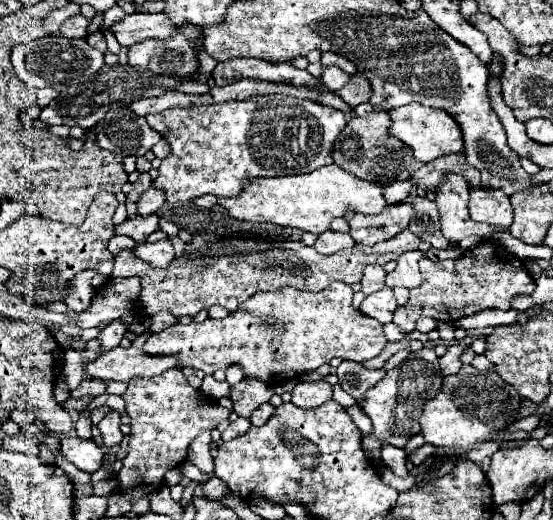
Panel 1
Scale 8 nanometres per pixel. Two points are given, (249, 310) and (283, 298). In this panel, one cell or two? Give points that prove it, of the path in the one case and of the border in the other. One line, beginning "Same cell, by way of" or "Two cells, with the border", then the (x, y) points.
Same cell, by way of (266, 300)

